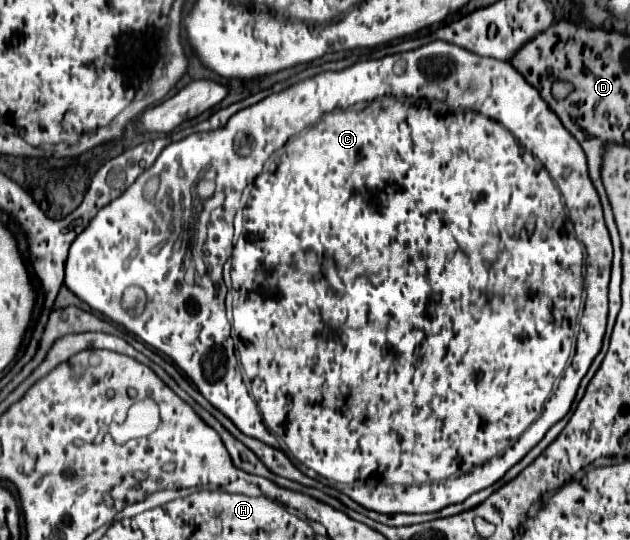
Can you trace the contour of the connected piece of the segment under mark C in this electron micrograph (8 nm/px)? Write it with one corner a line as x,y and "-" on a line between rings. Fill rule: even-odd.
434,40
434,42
430,42
430,44
424,44
424,46
420,46
420,48
416,48
416,50
410,50
410,52
400,52
400,54
392,54
392,56
384,56
384,58
380,58
380,60
368,60
368,62
358,62
358,64
354,64
354,66
350,66
350,68
344,68
344,70
340,70
340,72
324,72
324,74
318,74
318,76
314,76
314,78
308,78
308,80
304,80
304,82
298,82
298,84
294,84
294,86
290,86
290,88
286,88
286,90
282,90
282,92
278,92
278,94
270,94
270,96
268,96
268,98
264,98
264,100
260,100
260,102
258,102
258,104
254,104
254,106
248,106
248,108
244,108
244,110
240,110
240,112
236,112
236,114
234,114
234,116
232,116
232,118
230,118
230,120
228,120
228,124
226,124
226,126
222,126
222,128
218,128
218,130
212,130
212,132
196,132
196,134
190,134
190,136
186,136
186,138
184,138
184,140
180,140
180,142
172,142
172,144
168,144
168,146
166,146
166,148
164,148
164,150
162,150
162,154
160,154
160,156
158,156
158,160
156,160
156,162
154,162
154,166
150,166
150,168
148,168
148,170
146,170
146,172
142,172
142,176
138,176
138,180
136,180
136,182
134,182
134,184
132,184
132,186
130,186
130,188
128,188
128,190
124,190
124,192
122,192
122,196
118,196
118,198
116,198
116,200
112,200
112,202
110,202
110,204
106,204
106,206
104,206
104,208
100,208
100,210
98,210
98,214
96,214
96,216
94,216
94,218
92,218
92,220
90,220
90,224
88,224
88,226
86,226
86,228
84,228
84,232
80,232
80,234
78,234
78,236
76,236
76,238
74,238
74,242
72,242
72,246
70,246
70,252
68,252
68,258
66,258
66,276
64,276
64,286
66,286
66,288
68,288
68,290
70,290
70,292
72,292
72,294
74,294
74,296
78,296
78,298
80,298
80,300
82,300
82,302
86,302
86,304
88,304
88,306
90,306
90,308
92,308
92,310
96,310
96,312
100,312
100,314
102,314
102,316
106,316
106,318
108,318
108,320
112,320
112,322
116,322
116,324
122,324
122,326
124,326
124,328
126,328
126,330
128,330
128,332
134,332
134,334
136,334
136,336
140,336
140,338
142,338
142,340
144,340
144,342
146,342
146,344
150,344
150,346
152,346
152,348
156,348
156,350
160,350
160,352
164,352
164,354
166,354
166,356
167,356
167,358
168,358
168,359
169,359
169,358
170,358
170,361
171,361
171,362
172,362
172,363
174,363
174,364
175,364
175,365
176,365
176,366
178,366
178,368
182,368
182,370
184,370
184,374
186,374
186,376
188,376
188,378
190,378
190,380
192,380
192,382
194,382
194,384
196,384
196,386
198,386
198,390
200,390
200,394
202,394
202,396
204,396
204,398
206,398
206,400
208,400
208,402
210,402
210,404
212,404
212,406
214,406
214,408
218,408
218,410
222,410
222,412
224,412
224,416
228,416
228,418
230,418
230,420
232,420
232,422
234,422
234,424
236,424
236,426
238,426
238,428
240,428
240,430
242,430
242,432
244,432
244,434
246,434
246,436
252,436
252,438
256,438
256,440
260,440
260,442
264,442
264,444
268,444
268,446
274,446
274,448
282,448
282,450
284,450
284,444
286,444
286,448
288,448
288,450
290,450
290,452
292,452
292,456
294,456
294,458
296,458
296,460
300,460
300,462
302,462
302,464
304,464
304,466
308,466
308,468
312,468
312,470
314,470
314,472
318,472
318,474
320,474
320,476
321,476
321,477
322,477
322,478
324,478
324,479
326,479
326,480
327,480
327,481
328,481
328,483
329,483
329,485
330,485
330,486
331,486
331,487
333,487
333,488
335,488
335,489
337,489
337,490
338,490
338,491
340,491
340,492
344,492
344,494
346,494
346,496
350,496
350,498
352,498
352,500
354,500
354,502
358,502
358,504
360,504
360,506
364,506
364,508
368,508
368,510
376,510
376,512
382,512
382,514
398,514
398,512
410,512
410,514
414,514
414,512
436,512
436,510
442,510
442,508
446,508
446,506
450,506
450,504
458,504
458,502
464,502
464,500
466,500
466,498
468,498
468,496
472,496
472,494
474,494
474,492
478,492
478,490
484,490
484,488
488,488
488,486
492,486
492,484
494,484
494,482
496,482
496,480
500,480
500,478
502,478
502,476
504,476
504,474
506,474
506,472
508,472
508,470
510,470
510,468
512,468
512,466
514,466
514,464
516,464
516,462
520,462
520,460
522,460
522,458
524,458
524,456
526,456
526,454
528,454
528,450
530,450
530,448
534,448
534,446
536,446
536,444
538,444
538,442
540,442
540,440
542,440
542,438
544,438
544,434
546,434
546,432
548,432
548,430
550,430
550,426
554,426
554,424
556,424
556,422
558,422
558,420
562,420
562,418
564,418
564,416
566,416
566,414
568,414
568,410
570,410
570,406
572,406
572,402
574,402
574,396
576,396
576,390
578,390
578,384
580,384
580,380
582,380
582,378
584,378
584,374
586,374
586,372
588,372
588,368
590,368
590,364
592,364
592,360
594,360
594,356
596,356
596,354
598,354
598,350
600,350
600,346
602,346
602,338
604,338
604,330
606,330
606,314
608,314
608,282
610,282
610,264
612,264
612,242
610,242
610,234
608,234
608,228
606,228
606,224
604,224
604,216
602,216
602,206
600,206
600,200
598,200
598,194
596,194
596,188
594,188
594,184
592,184
592,180
590,180
590,176
588,176
588,166
586,166
586,156
584,156
584,152
582,152
582,148
580,148
580,144
578,144
578,142
576,142
576,140
574,140
574,136
570,136
570,132
566,132
566,128
564,128
564,126
562,126
562,122
560,122
560,120
558,120
558,116
554,116
554,112
550,112
550,108
548,108
548,104
546,104
546,102
544,102
544,100
542,100
542,96
540,96
540,94
538,94
538,90
536,90
536,88
532,88
532,86
530,86
530,84
528,84
528,82
526,82
526,80
524,80
524,76
522,76
522,74
520,74
520,72
518,72
518,70
516,70
516,68
514,68
514,66
510,66
510,64
508,64
508,62
504,62
504,60
490,60
490,58
484,58
484,56
474,56
474,52
466,52
466,50
464,50
464,48
458,48
458,46
456,46
456,44
446,44
446,42
442,42
442,40
-
366,170
370,170
370,172
376,172
376,174
378,174
378,176
356,176
356,174
360,174
360,172
366,172
-
200,178
208,178
208,180
214,180
214,182
216,182
216,188
218,188
218,190
222,190
222,192
224,192
224,194
228,194
228,196
230,196
230,202
228,202
228,200
226,200
226,208
236,208
236,204
238,204
238,200
236,200
236,198
240,198
240,196
242,196
242,190
244,190
244,188
246,188
246,184
250,184
250,182
252,182
252,180
254,180
254,178
256,178
256,180
254,180
254,182
252,182
252,192
250,192
250,198
248,198
248,202
246,202
246,206
244,206
244,232
242,232
242,238
238,238
238,242
236,242
236,246
234,246
234,240
233,240
233,235
234,235
234,228
233,228
233,221
234,221
234,218
235,218
235,215
236,215
236,212
235,212
235,213
233,213
233,214
232,214
232,213
231,213
231,214
229,214
229,215
228,215
228,216
226,216
226,217
223,217
223,218
221,218
221,219
218,219
218,221
213,221
213,219
212,219
212,213
211,213
211,218
210,218
210,222
209,222
209,224
208,224
208,234
207,234
207,240
206,240
206,243
205,243
205,246
204,246
204,249
203,249
203,251
204,251
204,255
205,255
205,254
209,254
209,255
217,255
217,257
219,257
219,259
220,259
220,261
221,261
221,263
222,263
222,264
224,264
224,263
225,263
225,262
226,262
226,261
228,261
228,260
229,260
229,259
230,259
230,260
232,260
232,284
234,284
234,320
232,320
232,326
231,326
231,324
230,324
230,322
229,322
229,321
228,321
228,318
226,318
226,306
225,306
225,298
226,298
226,294
227,294
227,287
226,287
226,285
225,285
225,284
224,284
224,280
222,280
222,270
220,270
220,268
218,268
218,270
210,270
210,268
208,268
208,276
202,276
202,278
198,278
198,292
190,292
190,298
188,298
188,294
186,294
186,292
180,292
180,286
182,286
182,258
184,258
184,254
186,254
186,246
188,246
188,218
190,218
190,217
191,217
191,215
192,215
192,209
193,209
193,192
192,192
192,191
193,191
193,189
194,189
194,187
196,187
196,185
197,185
197,184
198,184
198,182
199,182
199,180
200,180
-
328,186
330,186
330,188
334,188
334,186
338,186
338,188
334,188
334,200
330,200
330,204
326,204
326,220
322,220
322,224
318,224
318,228
314,228
314,232
310,232
310,236
302,236
302,240
298,240
298,238
300,238
300,236
298,236
298,234
302,234
302,230
306,230
306,228
304,228
304,226
306,226
306,220
310,220
310,212
314,212
314,208
318,208
318,206
320,206
320,200
322,200
322,196
324,196
324,194
326,194
326,190
328,190
-
576,238
578,238
578,240
580,240
580,242
582,242
582,244
584,244
584,248
586,248
586,254
588,254
588,268
586,268
586,261
585,261
585,260
584,260
584,248
583,248
583,247
582,247
582,245
581,245
581,244
580,244
580,242
579,242
579,241
578,241
578,240
576,240
-
250,276
254,276
254,284
246,284
246,280
250,280
-
128,286
138,286
138,288
142,288
142,290
144,290
144,292
146,292
146,306
144,306
144,310
142,310
142,312
140,312
140,314
130,314
130,312
128,312
128,310
126,310
126,308
124,308
124,306
122,306
122,294
124,294
124,290
126,290
126,288
128,288
-
238,356
240,356
240,362
242,362
242,368
244,368
244,374
246,374
246,382
248,382
248,386
246,386
246,382
244,382
244,378
242,378
242,370
240,370
240,364
238,364
-
564,368
566,368
566,369
565,369
565,371
566,371
566,370
570,370
570,376
564,376
564,373
565,373
565,371
564,371

